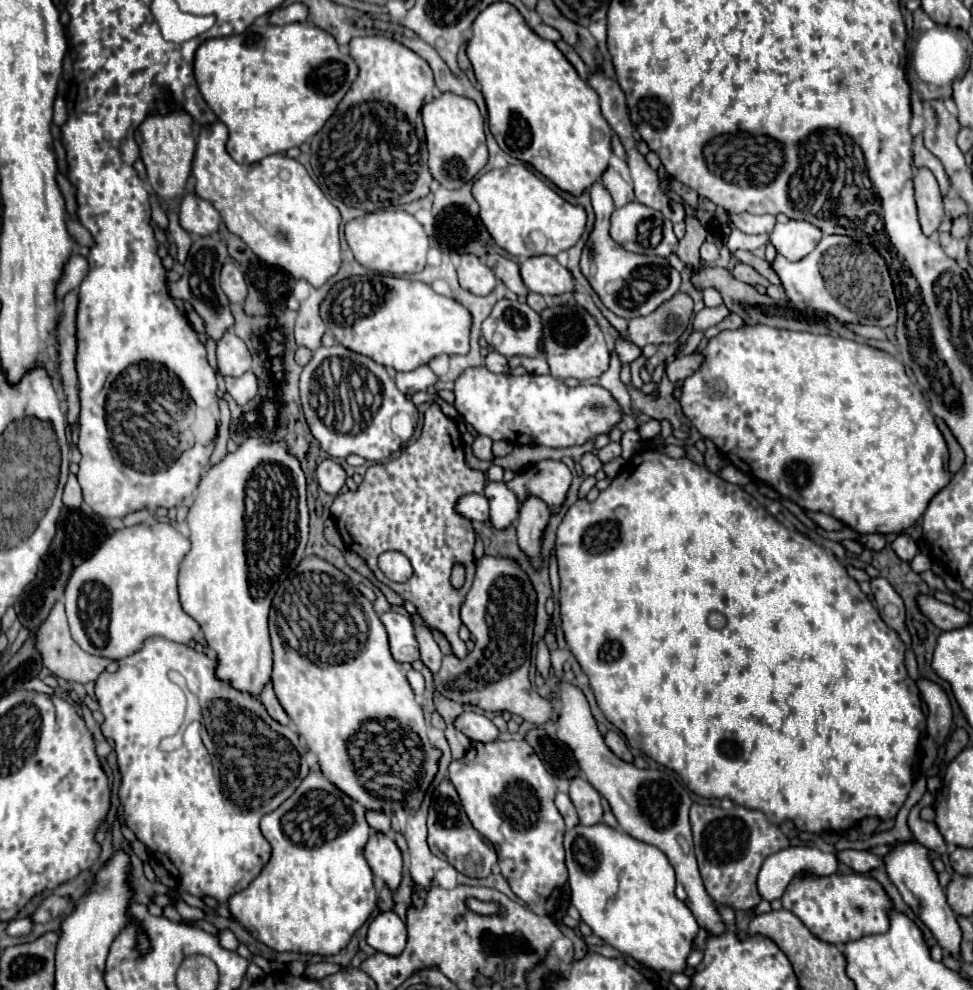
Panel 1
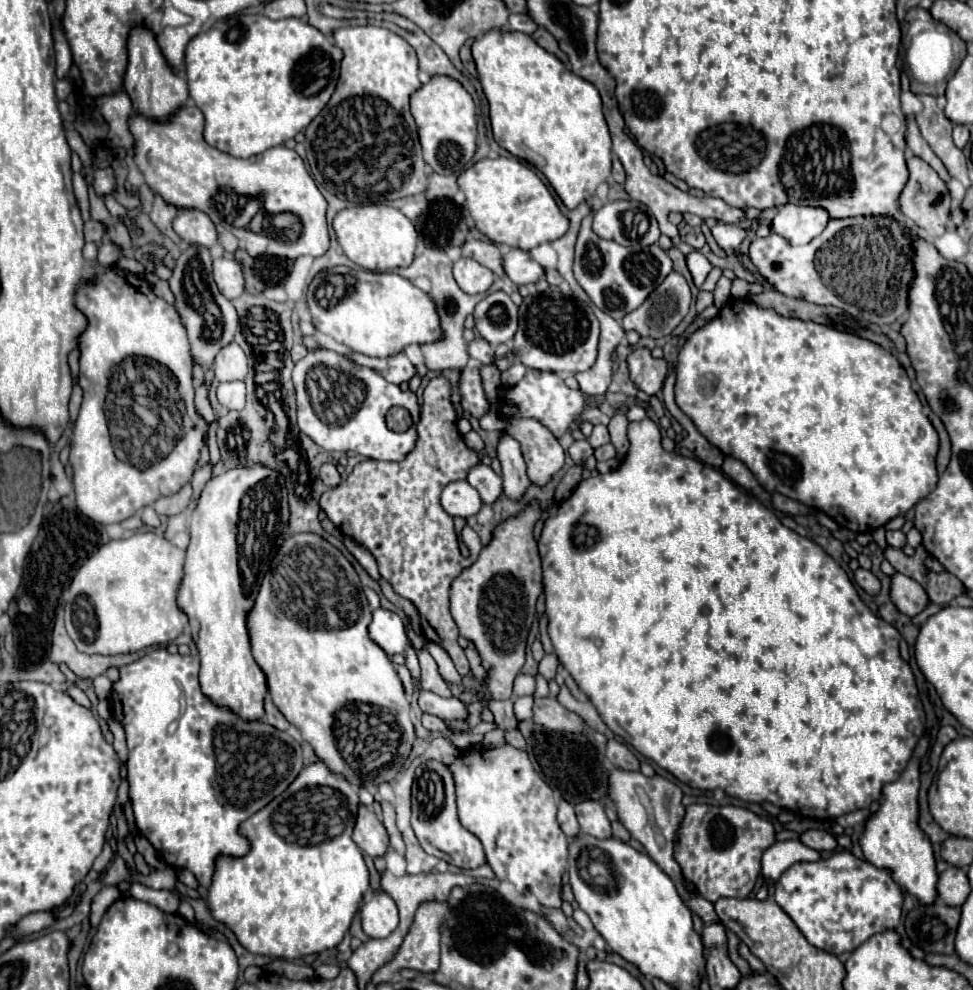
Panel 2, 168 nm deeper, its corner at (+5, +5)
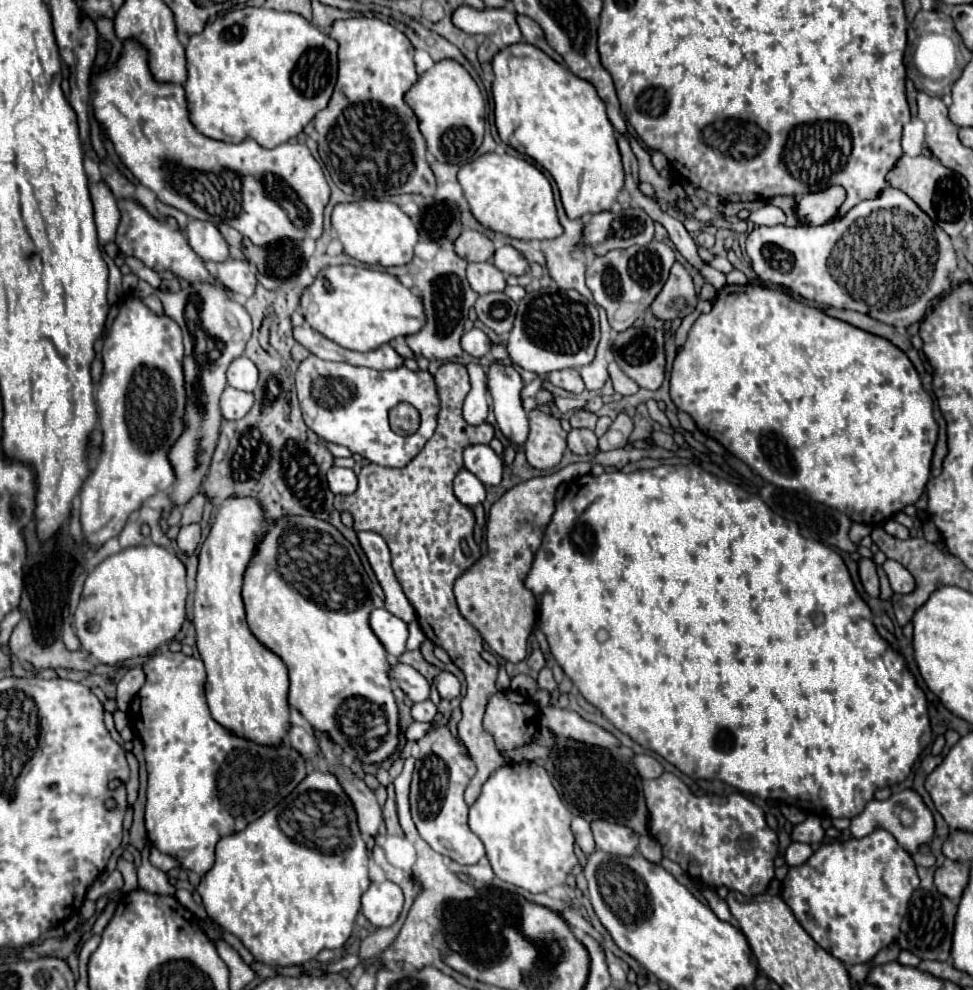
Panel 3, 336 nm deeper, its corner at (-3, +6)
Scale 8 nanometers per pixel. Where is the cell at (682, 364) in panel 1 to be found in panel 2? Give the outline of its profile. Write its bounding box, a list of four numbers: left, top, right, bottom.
[627,347,667,395]

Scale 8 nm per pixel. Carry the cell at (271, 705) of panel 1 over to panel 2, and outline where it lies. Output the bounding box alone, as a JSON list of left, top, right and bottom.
[265,697,289,731]

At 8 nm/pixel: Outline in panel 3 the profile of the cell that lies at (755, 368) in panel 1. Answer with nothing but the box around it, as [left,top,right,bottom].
[671,286,937,524]

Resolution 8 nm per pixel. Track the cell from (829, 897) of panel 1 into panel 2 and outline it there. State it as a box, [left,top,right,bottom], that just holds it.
[775,851,903,957]

